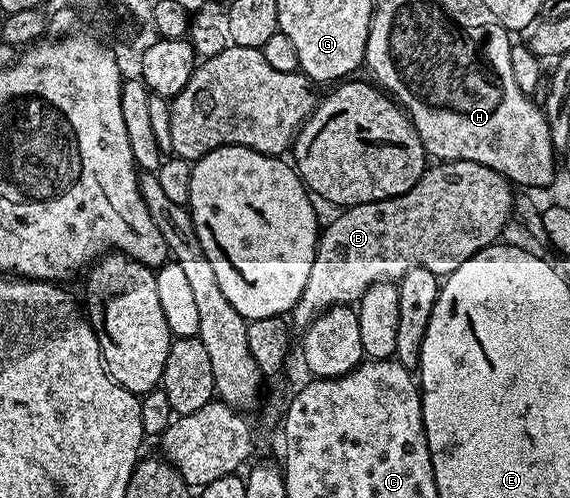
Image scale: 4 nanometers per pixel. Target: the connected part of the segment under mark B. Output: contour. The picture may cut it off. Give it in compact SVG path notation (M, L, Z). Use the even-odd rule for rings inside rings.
M459 160L428 166L421 179L400 197L344 208L340 212L343 214L333 218L328 225L326 222L319 234L309 280L305 282L305 291L301 291L301 299L289 314L290 320L296 326L306 327L334 305L354 306L369 287L403 277L417 267L433 271L440 279L446 278L448 273L457 271L465 259L496 244L504 236L513 217L512 196L510 182L499 172L471 160Z

